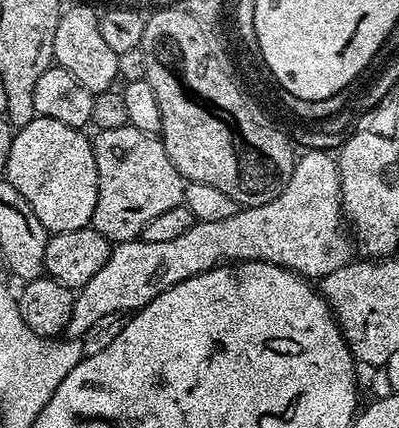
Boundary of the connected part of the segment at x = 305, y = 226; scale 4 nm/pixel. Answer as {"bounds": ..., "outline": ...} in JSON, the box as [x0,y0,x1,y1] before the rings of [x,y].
{"bounds":[65,150,353,340],"outline":[[[308,150],[298,155],[293,176],[289,176],[289,184],[285,184],[281,196],[269,200],[269,204],[240,208],[233,216],[229,216],[229,220],[196,222],[189,232],[185,232],[185,236],[176,236],[162,244],[149,244],[142,240],[118,243],[112,249],[109,260],[105,260],[101,272],[97,272],[97,276],[93,276],[93,280],[89,280],[89,284],[82,286],[76,293],[73,316],[69,316],[65,334],[71,340],[82,339],[83,334],[89,332],[97,320],[101,320],[101,316],[140,310],[161,292],[173,288],[173,284],[181,284],[181,280],[189,280],[220,264],[272,262],[287,270],[294,270],[308,280],[318,280],[329,276],[329,272],[337,272],[337,268],[346,266],[352,258],[353,246],[345,233],[343,207],[339,201],[339,168],[336,159],[326,150]]]}

